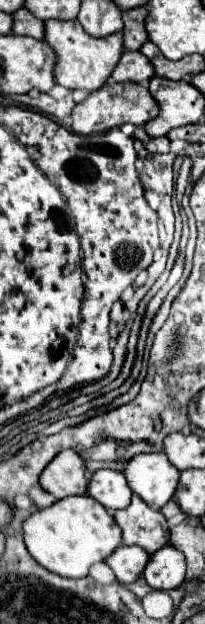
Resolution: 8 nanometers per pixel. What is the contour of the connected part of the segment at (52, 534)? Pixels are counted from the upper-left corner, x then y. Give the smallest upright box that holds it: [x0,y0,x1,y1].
[24,496,122,578]

